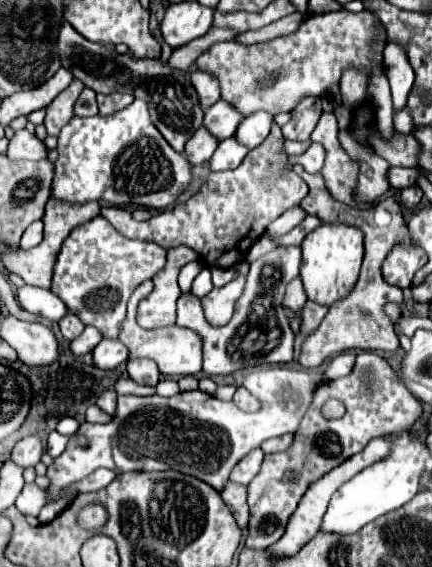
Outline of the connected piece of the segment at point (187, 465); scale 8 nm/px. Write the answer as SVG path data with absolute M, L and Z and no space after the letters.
M263 365L253 369L243 385L257 395L261 409L245 413L235 403L225 403L203 391L177 393L173 397L133 397L119 395L119 413L111 423L87 423L79 425L79 433L87 437L87 447L71 451L71 439L67 449L47 467L49 499L59 497L69 485L81 481L99 467L113 469L115 473L127 471L167 471L177 469L185 475L193 475L217 491L223 489L231 469L265 439L295 433L305 411L309 409L315 391L325 383L321 371L293 371L277 365Z

